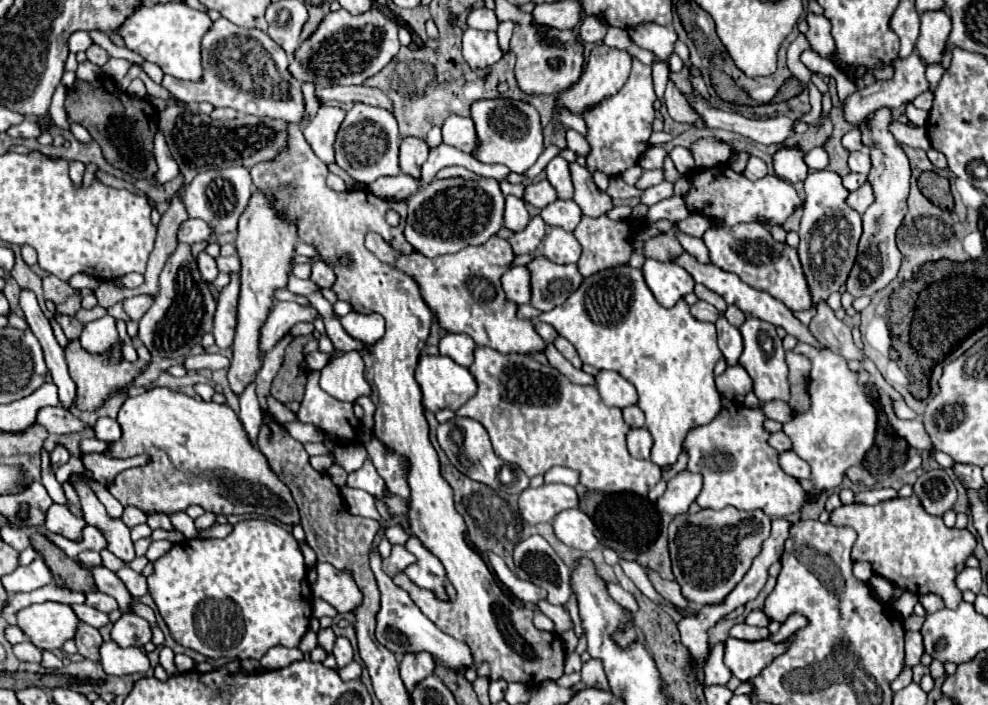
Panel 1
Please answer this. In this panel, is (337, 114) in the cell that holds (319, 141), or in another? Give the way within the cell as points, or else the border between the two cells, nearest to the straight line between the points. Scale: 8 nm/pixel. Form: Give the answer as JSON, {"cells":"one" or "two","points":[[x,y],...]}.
{"cells":"one","points":[[326,126]]}

